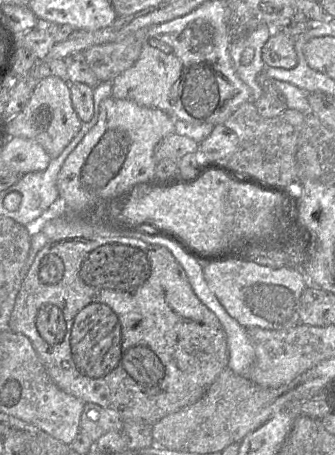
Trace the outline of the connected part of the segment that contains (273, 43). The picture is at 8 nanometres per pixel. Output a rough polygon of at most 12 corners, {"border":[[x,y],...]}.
{"border":[[274,30],[262,48],[265,66],[292,69],[294,40]]}

